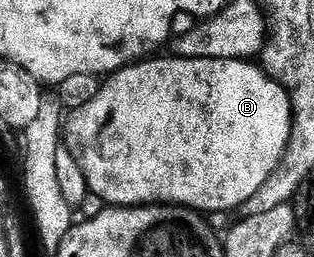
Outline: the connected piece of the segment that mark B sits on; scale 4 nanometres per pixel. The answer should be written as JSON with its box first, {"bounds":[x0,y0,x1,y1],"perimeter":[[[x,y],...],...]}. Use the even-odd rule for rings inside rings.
{"bounds":[63,57,292,213],"perimeter":[[[164,57],[165,59],[145,59],[142,63],[130,62],[119,71],[112,72],[100,84],[97,95],[87,105],[76,108],[73,115],[68,116],[67,130],[63,139],[70,151],[79,161],[83,173],[87,177],[87,185],[93,183],[93,161],[101,161],[111,167],[121,169],[145,169],[147,173],[153,171],[157,175],[157,181],[165,181],[167,187],[171,187],[171,197],[157,197],[157,205],[180,205],[191,207],[194,211],[210,213],[209,211],[229,211],[232,207],[240,208],[245,199],[251,197],[255,189],[267,180],[268,175],[281,162],[281,156],[288,145],[289,134],[292,127],[292,105],[289,103],[288,93],[276,83],[256,62],[244,59],[208,59],[207,57],[195,57],[194,59],[180,59]]]}

